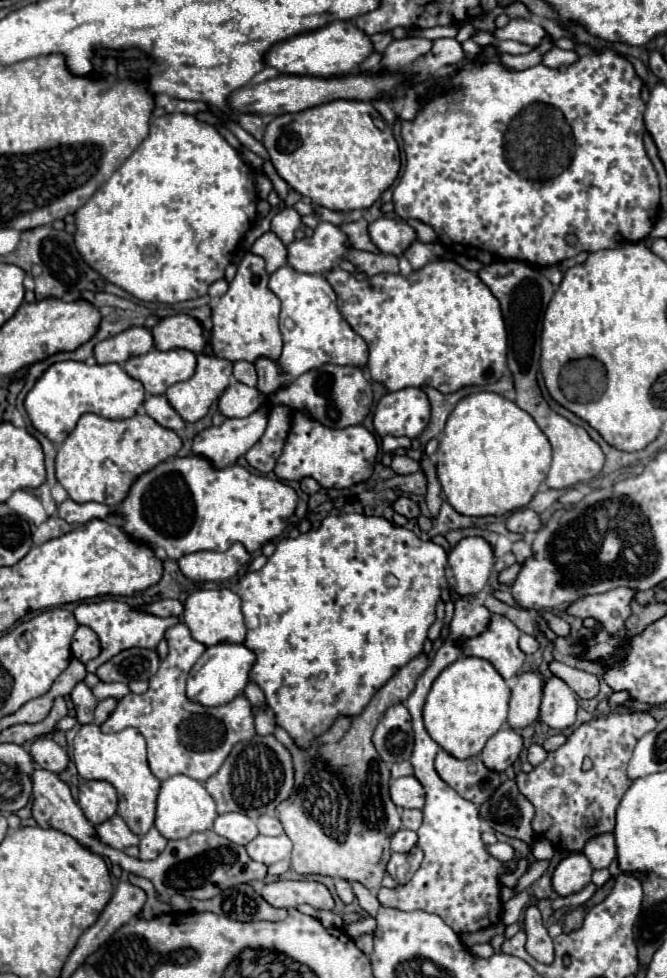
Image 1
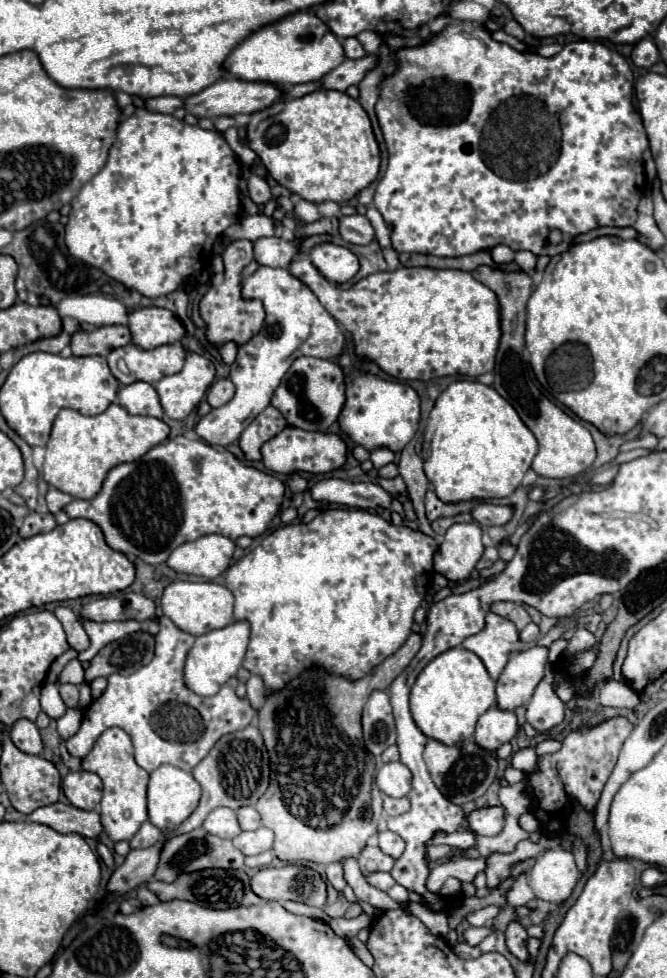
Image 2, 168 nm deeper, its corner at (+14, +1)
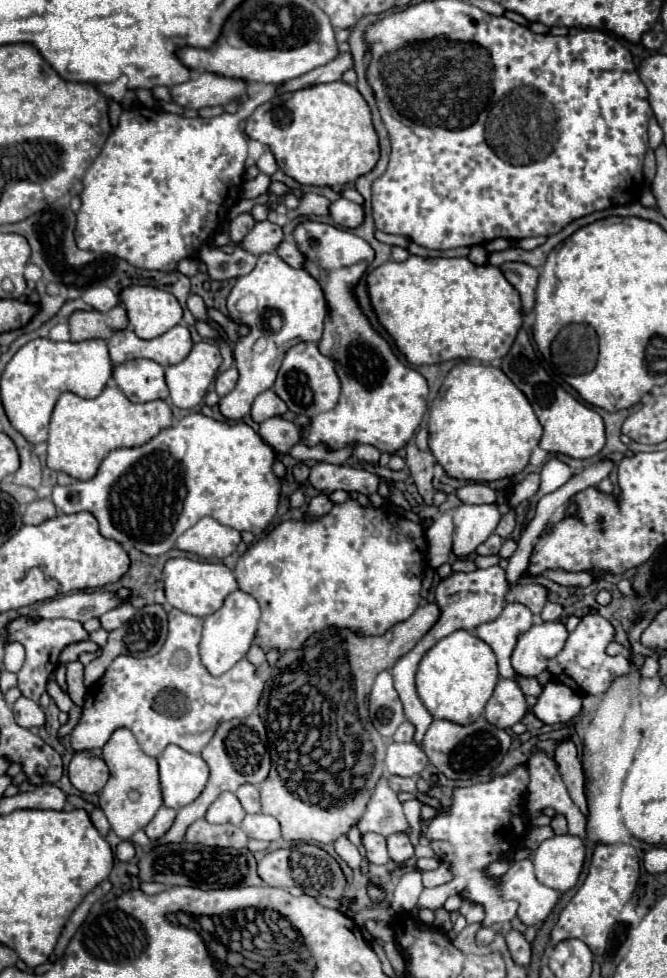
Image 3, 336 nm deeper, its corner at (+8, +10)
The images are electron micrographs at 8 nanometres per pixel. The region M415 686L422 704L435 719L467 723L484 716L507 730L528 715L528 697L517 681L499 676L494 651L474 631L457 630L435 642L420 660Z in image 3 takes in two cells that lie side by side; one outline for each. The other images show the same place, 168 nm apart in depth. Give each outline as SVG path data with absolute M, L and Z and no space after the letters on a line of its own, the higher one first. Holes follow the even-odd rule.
M457 630L435 642L425 653L416 670L415 686L433 718L467 723L483 716L498 678L494 651L474 631Z
M499 676L490 699L483 711L484 718L500 729L511 729L518 722L525 721L528 715L527 696L522 688L511 679Z

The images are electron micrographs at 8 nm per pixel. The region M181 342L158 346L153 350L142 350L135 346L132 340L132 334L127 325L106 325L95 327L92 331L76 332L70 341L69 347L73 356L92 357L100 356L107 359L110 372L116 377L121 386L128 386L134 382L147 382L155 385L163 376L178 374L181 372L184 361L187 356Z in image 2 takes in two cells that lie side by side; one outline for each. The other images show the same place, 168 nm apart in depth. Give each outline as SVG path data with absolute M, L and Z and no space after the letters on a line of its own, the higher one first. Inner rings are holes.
M106 325L95 327L92 331L76 332L69 347L73 356L100 356L107 359L112 350L117 350L133 343L132 334L127 325Z
M181 342L142 350L134 343L112 350L107 356L110 372L121 386L134 382L155 385L163 376L181 372L187 356Z

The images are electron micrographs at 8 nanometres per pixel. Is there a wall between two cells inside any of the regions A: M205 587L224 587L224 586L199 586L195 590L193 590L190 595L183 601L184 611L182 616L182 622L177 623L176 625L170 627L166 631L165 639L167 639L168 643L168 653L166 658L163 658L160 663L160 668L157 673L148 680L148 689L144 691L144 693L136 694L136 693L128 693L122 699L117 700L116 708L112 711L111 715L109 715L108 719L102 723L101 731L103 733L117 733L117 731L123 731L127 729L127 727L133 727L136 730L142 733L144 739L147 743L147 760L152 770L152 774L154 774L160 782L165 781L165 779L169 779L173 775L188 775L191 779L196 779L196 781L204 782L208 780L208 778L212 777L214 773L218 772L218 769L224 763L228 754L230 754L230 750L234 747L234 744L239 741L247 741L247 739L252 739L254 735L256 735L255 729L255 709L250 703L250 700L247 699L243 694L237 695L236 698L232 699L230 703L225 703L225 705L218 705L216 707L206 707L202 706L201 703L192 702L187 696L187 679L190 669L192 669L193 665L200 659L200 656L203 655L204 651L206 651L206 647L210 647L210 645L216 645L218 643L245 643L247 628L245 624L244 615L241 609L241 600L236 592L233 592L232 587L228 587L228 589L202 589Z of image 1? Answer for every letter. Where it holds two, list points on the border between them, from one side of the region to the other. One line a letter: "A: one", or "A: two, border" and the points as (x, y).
A: two, border (182, 622), (189, 628), (189, 632), (206, 646)

